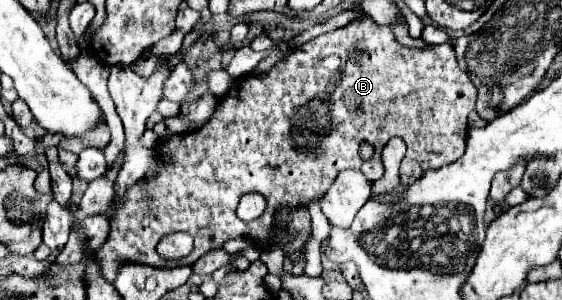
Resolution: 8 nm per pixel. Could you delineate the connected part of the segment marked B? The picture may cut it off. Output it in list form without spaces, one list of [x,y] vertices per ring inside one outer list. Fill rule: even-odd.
[[[364,18],[360,22],[352,22],[348,24],[346,28],[340,28],[340,30],[334,30],[334,32],[328,32],[328,34],[322,34],[318,38],[312,38],[310,42],[302,44],[300,48],[296,48],[282,64],[274,66],[270,72],[266,74],[246,74],[242,78],[236,78],[232,82],[232,88],[218,100],[216,104],[216,110],[214,114],[210,116],[210,120],[200,126],[198,130],[194,132],[184,132],[184,134],[174,134],[172,138],[164,138],[164,142],[160,142],[154,150],[156,150],[156,158],[160,160],[160,168],[156,172],[156,176],[152,178],[142,178],[138,180],[132,188],[126,190],[126,194],[120,198],[120,202],[116,202],[116,212],[110,216],[110,234],[106,238],[106,242],[102,244],[102,248],[98,248],[94,252],[96,256],[96,262],[100,264],[100,272],[102,276],[114,284],[116,282],[116,274],[120,270],[120,266],[124,264],[148,264],[148,266],[154,266],[154,268],[176,268],[176,266],[192,266],[204,252],[208,252],[210,248],[220,248],[226,240],[230,238],[248,238],[256,244],[258,250],[264,250],[266,246],[270,246],[278,234],[276,234],[276,226],[278,226],[278,220],[276,220],[276,214],[282,212],[282,208],[288,208],[288,210],[298,210],[298,208],[306,208],[310,202],[318,202],[324,198],[324,194],[328,192],[328,188],[332,186],[332,182],[336,180],[336,176],[342,172],[342,170],[362,170],[362,174],[370,180],[370,182],[376,182],[378,178],[382,178],[384,174],[384,168],[382,168],[382,162],[380,162],[380,152],[382,148],[386,146],[386,142],[394,136],[400,136],[408,150],[406,150],[406,156],[400,164],[400,180],[404,186],[410,186],[414,184],[418,178],[422,178],[422,174],[426,170],[434,170],[434,168],[440,168],[440,166],[446,166],[454,160],[458,160],[462,154],[464,154],[464,142],[466,142],[466,132],[468,132],[468,114],[475,110],[476,105],[476,86],[472,84],[472,80],[468,78],[468,74],[464,74],[464,70],[460,70],[458,62],[456,62],[456,54],[452,50],[450,44],[440,44],[440,46],[428,46],[428,48],[406,48],[402,44],[398,44],[390,32],[390,28],[386,26],[378,26],[374,24],[370,18]],[[362,142],[368,142],[374,146],[374,156],[370,160],[362,160],[360,158],[360,144]],[[248,192],[258,192],[258,194],[266,194],[266,214],[262,214],[258,220],[246,224],[242,222],[238,216],[236,216],[236,206],[240,202],[240,198]],[[168,232],[190,232],[190,236],[194,238],[194,250],[190,252],[190,256],[186,258],[180,258],[180,260],[166,260],[162,256],[158,256],[156,252],[156,244],[158,240],[168,234]]]

